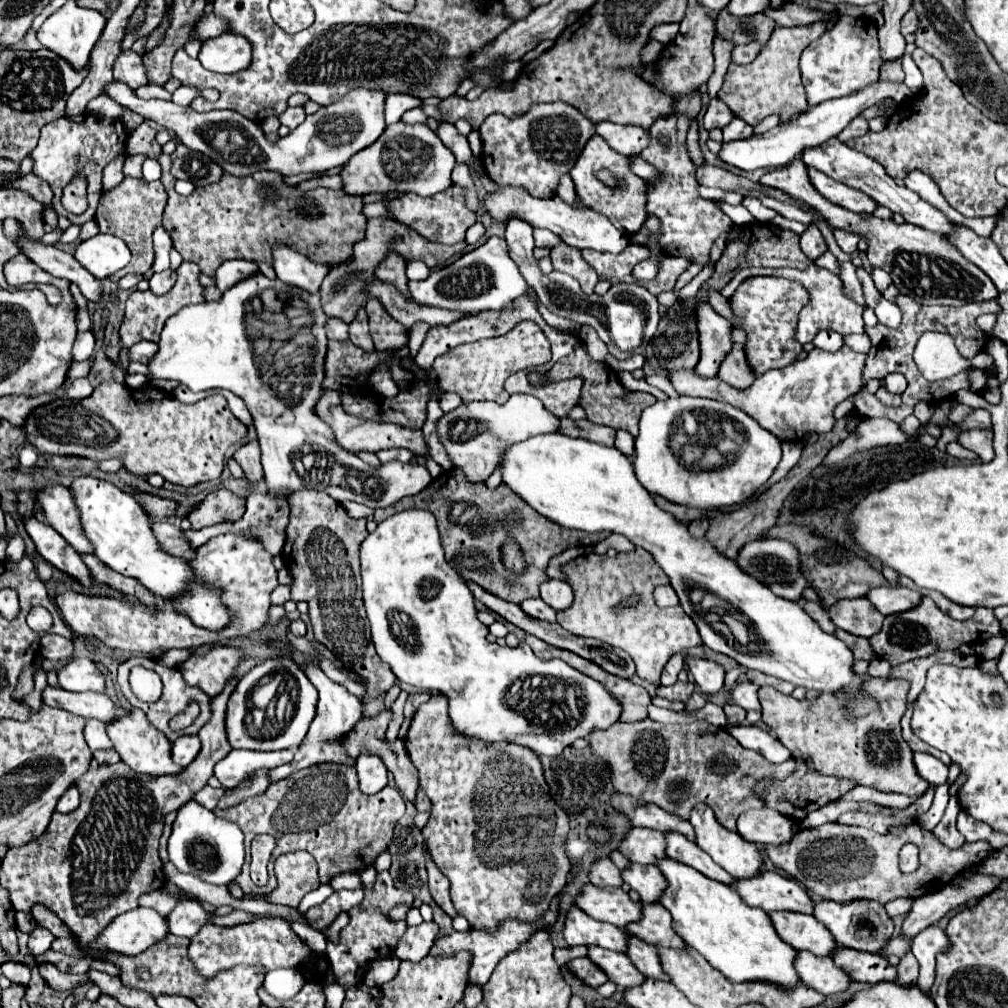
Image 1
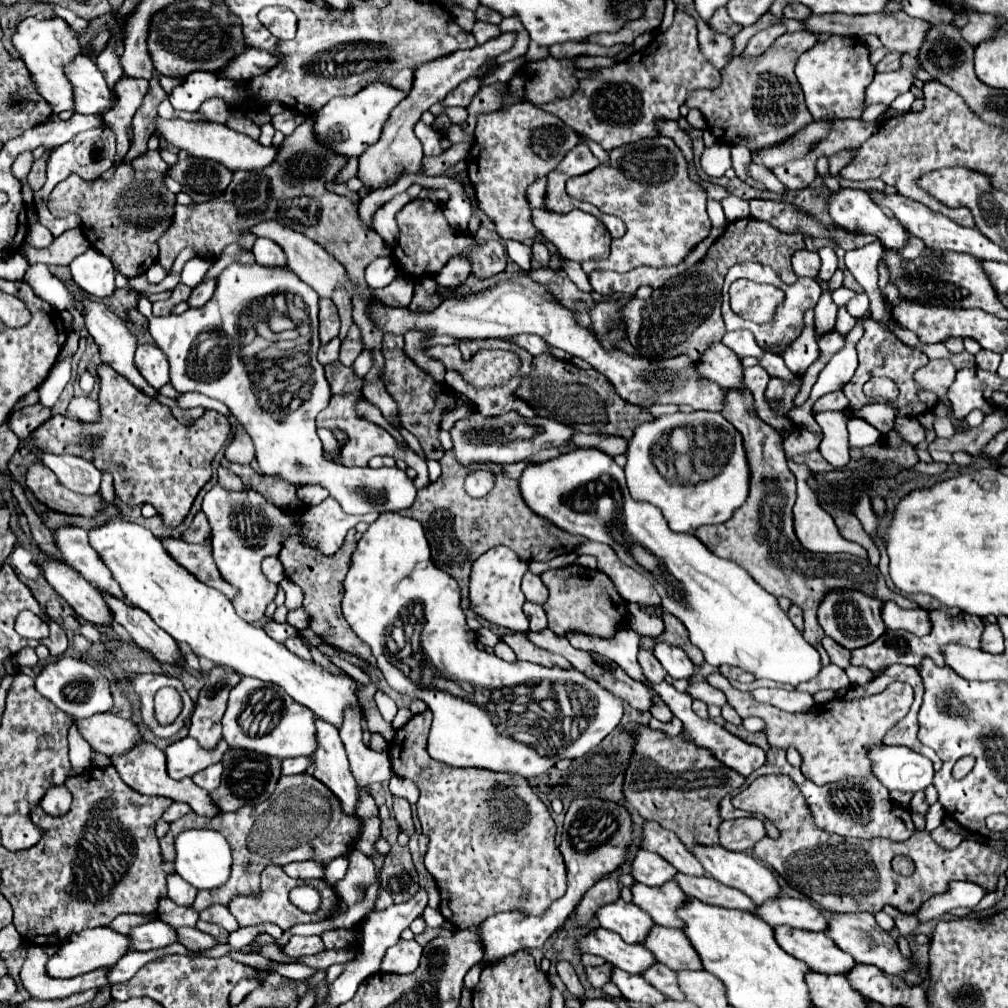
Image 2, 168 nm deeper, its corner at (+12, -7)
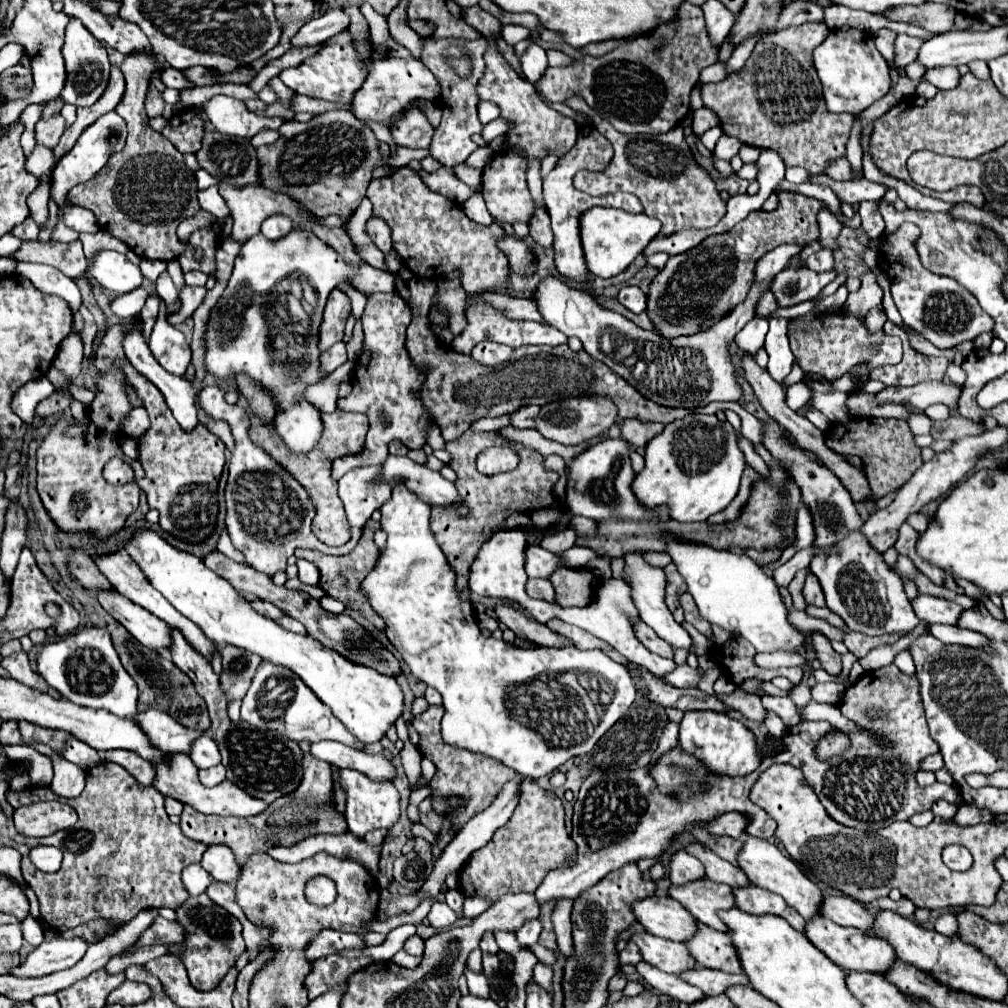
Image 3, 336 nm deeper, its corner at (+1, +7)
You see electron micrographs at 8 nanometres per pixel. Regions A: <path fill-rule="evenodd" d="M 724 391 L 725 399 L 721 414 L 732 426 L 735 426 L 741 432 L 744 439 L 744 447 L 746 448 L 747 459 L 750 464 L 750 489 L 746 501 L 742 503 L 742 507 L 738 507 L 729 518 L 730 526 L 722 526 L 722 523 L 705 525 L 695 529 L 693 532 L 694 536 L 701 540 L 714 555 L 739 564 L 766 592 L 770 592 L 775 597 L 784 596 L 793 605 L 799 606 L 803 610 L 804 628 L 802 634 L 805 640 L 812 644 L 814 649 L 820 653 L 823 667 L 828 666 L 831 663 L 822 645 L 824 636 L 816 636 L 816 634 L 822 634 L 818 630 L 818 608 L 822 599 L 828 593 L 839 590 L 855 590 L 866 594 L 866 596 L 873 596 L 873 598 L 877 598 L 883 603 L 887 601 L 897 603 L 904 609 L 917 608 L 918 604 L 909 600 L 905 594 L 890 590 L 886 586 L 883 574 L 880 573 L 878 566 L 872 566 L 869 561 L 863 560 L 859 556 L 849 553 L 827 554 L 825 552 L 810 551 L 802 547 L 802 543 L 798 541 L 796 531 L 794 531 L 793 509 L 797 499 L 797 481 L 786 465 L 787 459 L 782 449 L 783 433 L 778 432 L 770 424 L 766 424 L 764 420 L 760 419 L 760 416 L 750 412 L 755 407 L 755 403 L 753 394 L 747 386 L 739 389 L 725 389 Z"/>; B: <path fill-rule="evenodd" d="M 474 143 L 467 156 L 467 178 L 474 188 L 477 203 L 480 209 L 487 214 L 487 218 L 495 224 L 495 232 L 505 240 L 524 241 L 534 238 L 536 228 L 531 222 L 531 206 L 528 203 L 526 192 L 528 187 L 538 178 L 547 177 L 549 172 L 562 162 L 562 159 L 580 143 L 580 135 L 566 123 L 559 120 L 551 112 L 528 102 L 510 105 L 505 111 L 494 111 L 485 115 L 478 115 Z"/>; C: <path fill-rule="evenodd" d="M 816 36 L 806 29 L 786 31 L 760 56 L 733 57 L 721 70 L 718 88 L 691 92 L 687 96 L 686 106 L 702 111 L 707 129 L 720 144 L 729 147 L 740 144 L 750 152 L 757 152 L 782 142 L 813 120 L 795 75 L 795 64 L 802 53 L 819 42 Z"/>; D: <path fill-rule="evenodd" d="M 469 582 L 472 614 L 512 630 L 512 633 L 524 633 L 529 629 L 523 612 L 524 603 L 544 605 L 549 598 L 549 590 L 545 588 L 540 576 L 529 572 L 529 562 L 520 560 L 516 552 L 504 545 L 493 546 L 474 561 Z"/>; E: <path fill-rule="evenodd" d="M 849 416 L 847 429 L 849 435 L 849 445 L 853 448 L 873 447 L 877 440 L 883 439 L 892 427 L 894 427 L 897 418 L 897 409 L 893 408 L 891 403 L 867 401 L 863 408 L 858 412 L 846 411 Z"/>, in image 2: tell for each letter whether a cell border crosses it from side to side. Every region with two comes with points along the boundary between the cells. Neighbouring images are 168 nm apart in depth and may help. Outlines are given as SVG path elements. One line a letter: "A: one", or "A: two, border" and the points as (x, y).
A: one
B: one
C: one
D: two, border (528, 571), (520, 582), (520, 589), (527, 601)
E: two, border (849, 417), (852, 415), (865, 419), (882, 435)

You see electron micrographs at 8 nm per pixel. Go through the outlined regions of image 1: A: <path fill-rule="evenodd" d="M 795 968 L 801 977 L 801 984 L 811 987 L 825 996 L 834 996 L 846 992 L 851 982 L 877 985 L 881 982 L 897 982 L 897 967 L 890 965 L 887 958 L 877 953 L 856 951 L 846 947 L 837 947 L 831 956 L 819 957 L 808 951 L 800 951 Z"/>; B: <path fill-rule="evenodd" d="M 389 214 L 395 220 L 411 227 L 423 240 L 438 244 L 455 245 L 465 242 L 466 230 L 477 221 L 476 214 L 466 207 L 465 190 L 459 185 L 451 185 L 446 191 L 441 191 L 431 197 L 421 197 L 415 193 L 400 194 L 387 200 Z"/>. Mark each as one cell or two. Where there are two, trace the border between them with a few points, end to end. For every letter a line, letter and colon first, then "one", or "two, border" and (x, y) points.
A: two, border (831, 956), (833, 961), (853, 980)
B: one

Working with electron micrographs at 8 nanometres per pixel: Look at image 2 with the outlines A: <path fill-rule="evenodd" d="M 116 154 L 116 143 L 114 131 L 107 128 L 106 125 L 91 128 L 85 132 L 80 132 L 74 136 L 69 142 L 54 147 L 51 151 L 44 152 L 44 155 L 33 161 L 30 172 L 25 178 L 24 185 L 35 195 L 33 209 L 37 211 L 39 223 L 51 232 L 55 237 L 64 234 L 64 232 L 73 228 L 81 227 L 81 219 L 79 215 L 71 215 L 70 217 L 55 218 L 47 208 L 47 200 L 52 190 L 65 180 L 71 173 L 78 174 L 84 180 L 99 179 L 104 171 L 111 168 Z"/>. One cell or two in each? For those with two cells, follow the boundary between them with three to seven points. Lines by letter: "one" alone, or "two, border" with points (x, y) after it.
A: two, border (49, 151), (45, 162), (44, 183), (33, 193)

